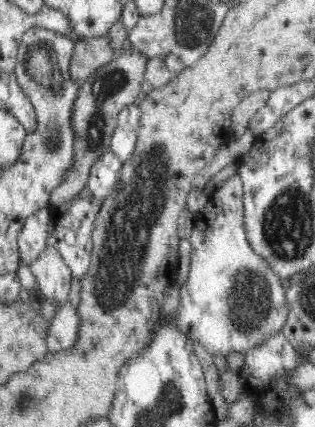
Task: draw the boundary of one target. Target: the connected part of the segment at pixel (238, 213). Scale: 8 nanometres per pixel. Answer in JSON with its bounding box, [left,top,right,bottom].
[152,174,289,356]

